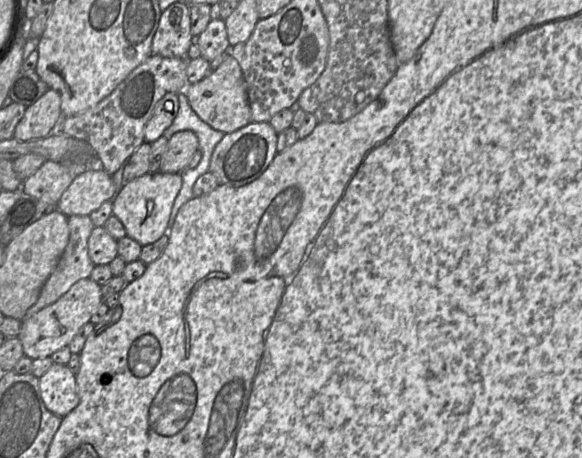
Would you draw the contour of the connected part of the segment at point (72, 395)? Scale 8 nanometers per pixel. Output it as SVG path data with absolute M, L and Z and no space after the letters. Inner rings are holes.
M53 363L39 378L39 388L46 408L64 418L79 404L77 378L67 365Z

